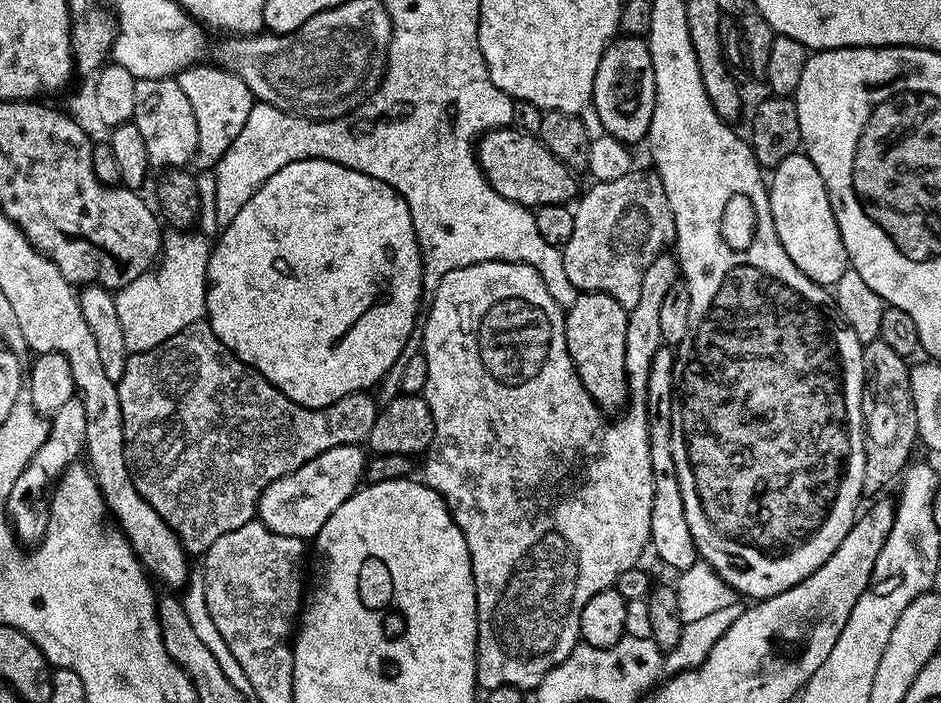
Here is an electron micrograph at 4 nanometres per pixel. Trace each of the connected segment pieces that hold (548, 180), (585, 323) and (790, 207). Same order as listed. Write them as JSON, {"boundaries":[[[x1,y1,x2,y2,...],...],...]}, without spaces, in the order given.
{"boundaries":[[[509,126,493,128,491,132,483,133,482,139,482,167,486,182,495,192,502,194,504,198,510,198,510,202,518,202,523,208,535,210,547,204,567,205,568,199,575,194,576,180,572,177,573,169,535,135]],[[601,292,577,295,574,306,566,309,564,329,566,346,582,386,605,413,623,409,628,402,628,367,626,366,626,338,629,309]],[[797,152,771,169,768,197,774,230,778,230,778,240,782,242,786,254,790,254,790,260,815,284,827,288,834,286,850,265,845,243,842,242,829,196,826,194,825,183,808,156]]]}

